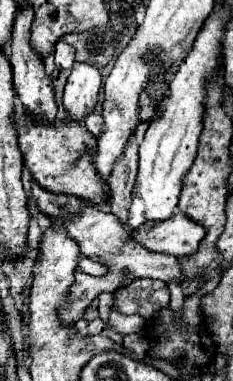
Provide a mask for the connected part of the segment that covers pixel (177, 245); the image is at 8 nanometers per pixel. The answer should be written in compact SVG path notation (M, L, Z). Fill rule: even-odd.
M176 214L164 220L164 224L144 224L144 228L132 232L132 236L152 252L190 256L198 250L206 236L206 228L184 214Z

